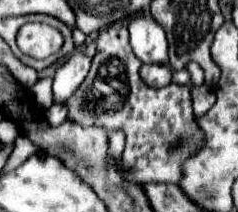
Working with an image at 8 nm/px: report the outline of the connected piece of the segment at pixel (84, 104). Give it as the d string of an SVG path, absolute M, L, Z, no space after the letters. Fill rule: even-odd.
M115 21L103 31L99 31L99 37L95 41L97 53L93 57L91 69L89 69L89 83L81 83L79 89L63 103L67 107L67 121L77 123L81 127L103 127L105 131L117 131L121 129L125 133L125 149L121 155L121 173L127 181L133 183L179 183L181 179L181 163L185 157L193 155L201 147L201 131L193 119L193 107L191 99L191 87L177 85L172 82L167 87L153 89L147 87L143 77L139 75L141 61L133 55L129 47L129 33L127 33L127 21ZM183 139L183 145L175 151L171 151L171 145Z

